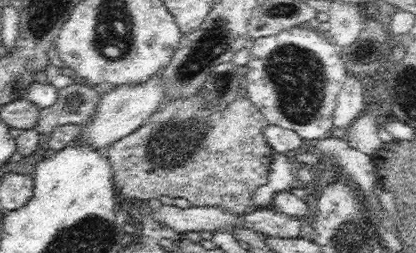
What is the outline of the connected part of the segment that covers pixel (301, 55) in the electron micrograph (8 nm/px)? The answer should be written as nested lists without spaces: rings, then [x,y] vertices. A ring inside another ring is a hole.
[[[308,26],[284,29],[277,35],[254,40],[247,67],[249,72],[242,82],[247,89],[247,97],[269,124],[292,129],[302,140],[322,140],[330,135],[334,129],[334,110],[348,75],[335,44],[329,43],[317,30]]]

